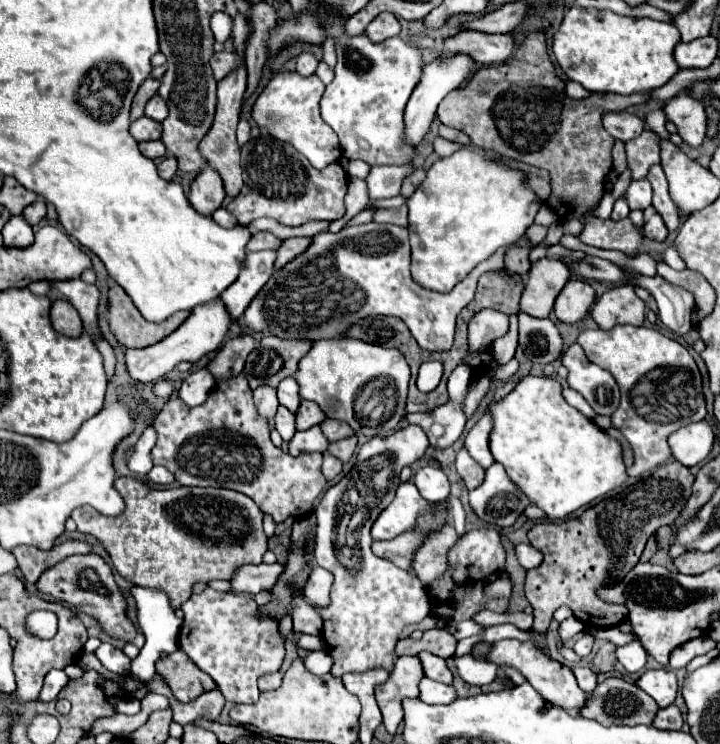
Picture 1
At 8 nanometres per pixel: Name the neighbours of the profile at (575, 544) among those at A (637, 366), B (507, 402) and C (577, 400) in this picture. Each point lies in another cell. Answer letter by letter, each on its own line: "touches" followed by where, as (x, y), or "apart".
A: touches (652, 470)
B: touches (615, 491)
C: apart

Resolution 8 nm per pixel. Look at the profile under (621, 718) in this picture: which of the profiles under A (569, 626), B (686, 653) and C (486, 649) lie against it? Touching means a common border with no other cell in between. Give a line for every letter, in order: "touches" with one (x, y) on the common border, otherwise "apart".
A: apart
B: apart
C: touches (585, 704)

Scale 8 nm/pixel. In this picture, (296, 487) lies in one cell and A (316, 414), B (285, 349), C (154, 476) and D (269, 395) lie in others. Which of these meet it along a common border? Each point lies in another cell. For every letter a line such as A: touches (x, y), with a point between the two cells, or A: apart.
A: apart
B: touches (245, 377)
C: touches (166, 468)
D: touches (255, 407)

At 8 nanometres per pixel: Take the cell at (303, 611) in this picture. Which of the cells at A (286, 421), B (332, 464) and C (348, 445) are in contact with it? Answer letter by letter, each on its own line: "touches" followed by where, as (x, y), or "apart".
A: apart
B: apart
C: apart

